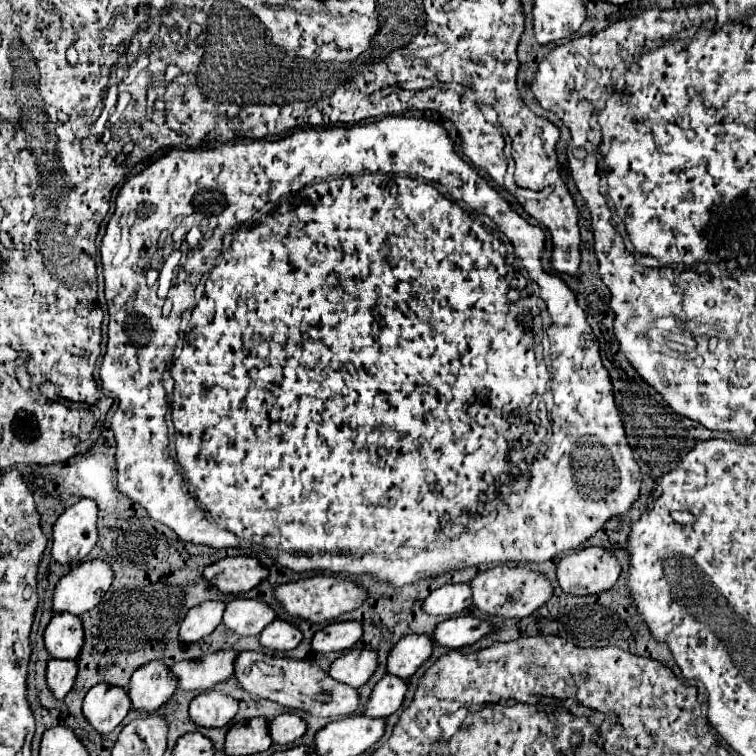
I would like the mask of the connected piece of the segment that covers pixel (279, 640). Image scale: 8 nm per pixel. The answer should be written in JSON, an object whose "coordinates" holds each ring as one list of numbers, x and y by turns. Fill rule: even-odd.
{"coordinates":[[275,619,273,623,269,623,259,635,261,647,271,649,271,651,295,649,299,641,301,641,301,631,295,625,281,619]]}

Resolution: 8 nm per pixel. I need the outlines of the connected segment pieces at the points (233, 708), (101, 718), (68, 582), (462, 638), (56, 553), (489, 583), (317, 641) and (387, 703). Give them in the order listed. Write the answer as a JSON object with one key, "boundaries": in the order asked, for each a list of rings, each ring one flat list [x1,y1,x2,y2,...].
{"boundaries":[[[205,691,199,693,189,705,189,719,197,727,223,727,237,713,237,701,229,695]],[[105,683,89,689,83,701,85,721,101,735,111,733,129,713,131,703,127,691,121,687,109,687]],[[97,559,97,561,87,561,87,563,81,563,81,565,75,565,55,585,53,613,71,613,71,615,81,617,85,611,91,611,101,601,101,597,107,593,109,585,111,585,111,577,113,577,113,571,105,561]],[[461,615,461,617,453,617,439,623,431,639,433,643,439,643,443,647,459,649,465,645,473,645,487,633,491,633,491,627,487,621,481,621,473,615]],[[81,499,55,521,51,559,59,565,83,561,95,543,97,505,91,499]],[[497,565,493,569,487,569,479,573,471,583,473,593,473,605,487,615,501,617,501,619,521,619,531,615,535,609,539,609,545,601,549,601,553,589,545,575,529,571,527,567,509,567,509,565]],[[335,621,313,635,311,649,317,653,331,651,347,651,351,649,363,635,361,623,357,621]],[[387,675,383,677,375,687,373,693,365,705,365,709,361,711,361,715,365,717,389,717,391,713,395,713,405,697,407,685,403,679]]]}

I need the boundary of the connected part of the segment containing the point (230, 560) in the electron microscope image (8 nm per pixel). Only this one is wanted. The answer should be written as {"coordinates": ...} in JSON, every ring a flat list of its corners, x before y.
{"coordinates":[[227,557,203,571,203,579,221,593,245,593,267,577,267,569,253,557]]}

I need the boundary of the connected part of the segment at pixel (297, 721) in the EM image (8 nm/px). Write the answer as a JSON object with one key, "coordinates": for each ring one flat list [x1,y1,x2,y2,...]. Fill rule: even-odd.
{"coordinates":[[277,715,273,721,269,721,269,735,273,739,273,743,279,745,287,745,295,739,299,739,307,729,307,723,299,717,299,715]]}

